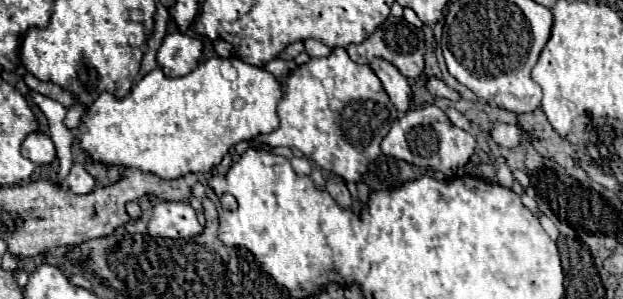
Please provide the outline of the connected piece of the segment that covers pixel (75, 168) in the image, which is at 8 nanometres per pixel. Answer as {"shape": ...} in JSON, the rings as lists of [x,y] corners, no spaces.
{"shape":[[[73,164],[69,170],[69,176],[65,178],[65,184],[75,192],[75,194],[89,194],[95,190],[95,180],[93,176],[83,168],[83,164]]]}

